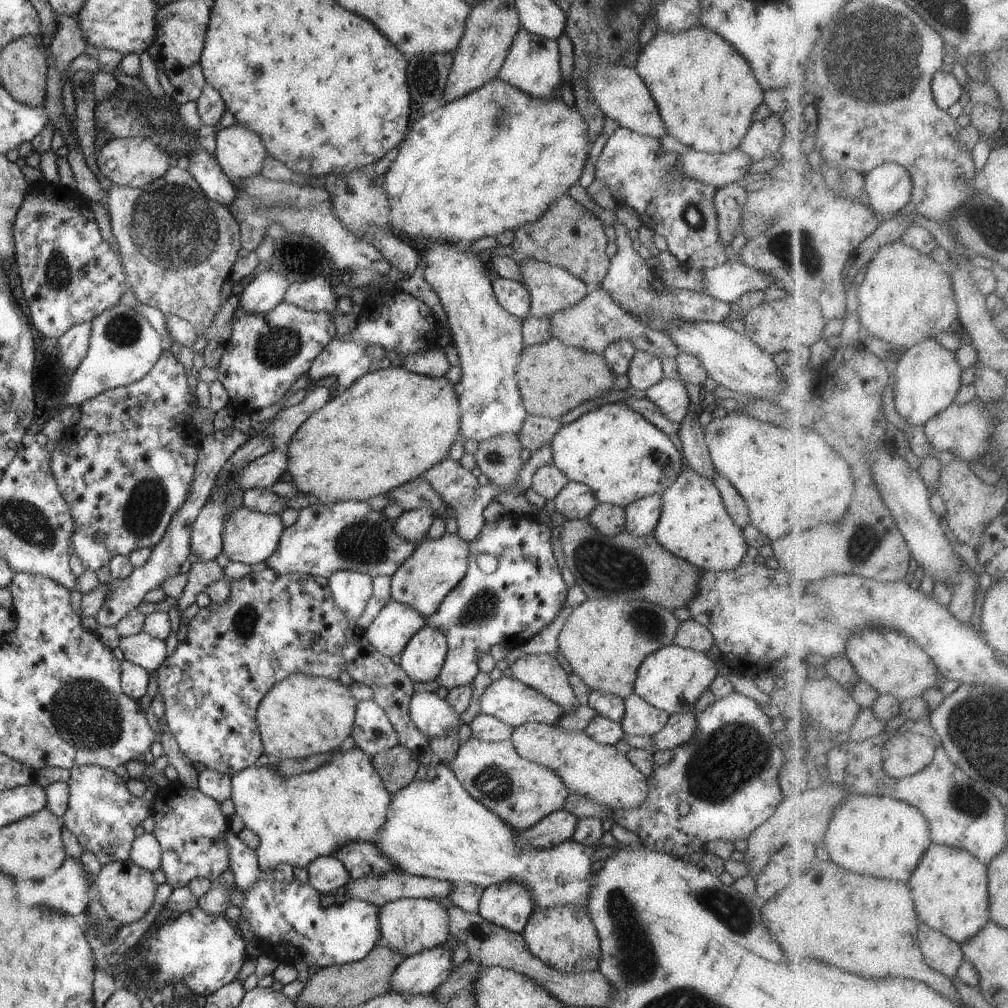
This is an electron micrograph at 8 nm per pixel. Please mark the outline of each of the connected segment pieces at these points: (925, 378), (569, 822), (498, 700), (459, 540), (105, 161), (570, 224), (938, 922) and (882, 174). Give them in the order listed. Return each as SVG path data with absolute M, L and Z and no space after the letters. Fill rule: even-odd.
M928 337L907 349L893 371L896 375L896 408L911 425L926 426L929 420L950 408L959 398L964 380L964 366L955 350L946 348L936 337Z
M562 809L539 820L534 826L521 830L519 840L528 847L552 848L572 838L578 818Z
M504 676L499 680L492 681L486 692L482 694L479 703L481 713L495 716L498 720L514 728L529 722L556 725L566 715L563 706L560 706L556 701L550 700L547 696L527 684L516 680L513 676Z
M458 533L417 542L412 554L391 576L391 598L415 608L427 620L443 598L464 578L469 567L470 546Z
M126 137L110 139L104 147L99 148L97 151L97 165L103 181L107 184L142 188L162 178L171 167L172 160L169 154L152 139Z
M569 194L556 199L536 222L526 223L515 229L512 243L514 258L521 263L536 259L543 263L565 268L589 287L600 286L606 276L611 259L606 254L607 237L604 225L596 215L587 211Z
M934 843L910 880L921 920L964 944L993 920L990 868L979 856L952 845Z
M886 163L867 175L870 204L877 212L890 218L915 199L915 180L911 170L903 164Z

